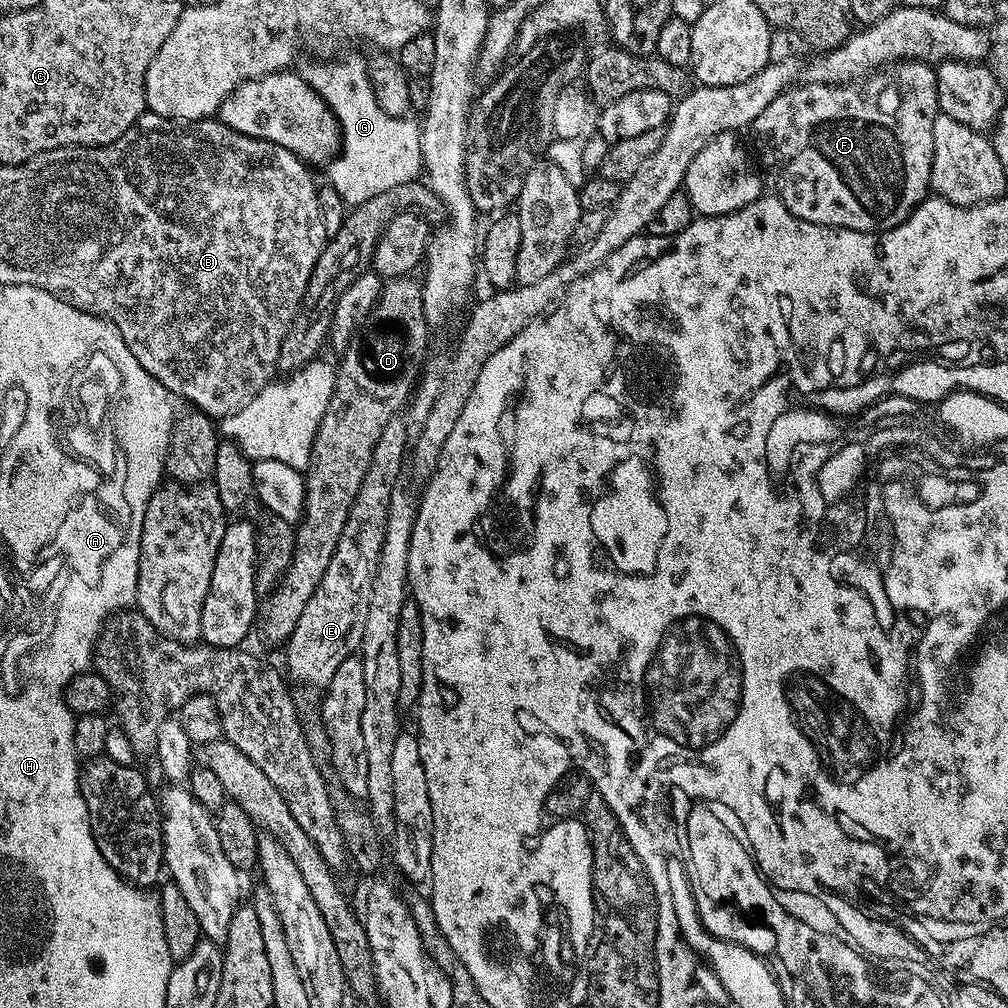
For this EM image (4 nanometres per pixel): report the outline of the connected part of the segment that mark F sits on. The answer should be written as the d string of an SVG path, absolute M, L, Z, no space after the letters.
M928 63L925 68L912 68L912 96L904 96L904 128L896 128L896 116L892 116L892 136L870 134L870 130L873 128L877 131L881 129L881 125L876 124L876 120L884 120L884 116L876 116L876 112L868 112L868 108L864 108L865 97L861 93L856 93L854 89L855 87L852 86L838 84L797 83L780 92L778 98L774 98L774 102L770 102L770 106L766 106L766 110L762 110L762 114L758 114L758 118L750 125L750 133L752 132L753 138L756 139L757 153L755 152L755 155L758 157L763 179L770 189L771 195L779 198L786 206L786 210L790 210L790 214L794 214L806 222L825 224L831 228L849 228L859 232L884 232L888 228L901 224L930 192L932 159L934 158L934 118L941 115L938 90L936 89L936 68L931 63Z

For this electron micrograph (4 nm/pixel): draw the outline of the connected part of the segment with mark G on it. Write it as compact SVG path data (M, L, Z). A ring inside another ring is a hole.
M348 56L345 60L328 60L325 64L308 64L302 68L302 75L307 84L326 102L326 106L336 116L340 124L340 150L338 155L326 165L328 180L332 188L348 203L355 206L374 198L392 186L417 179L422 172L420 158L421 125L404 116L391 116L382 110L378 98L374 94L370 68L356 56Z

